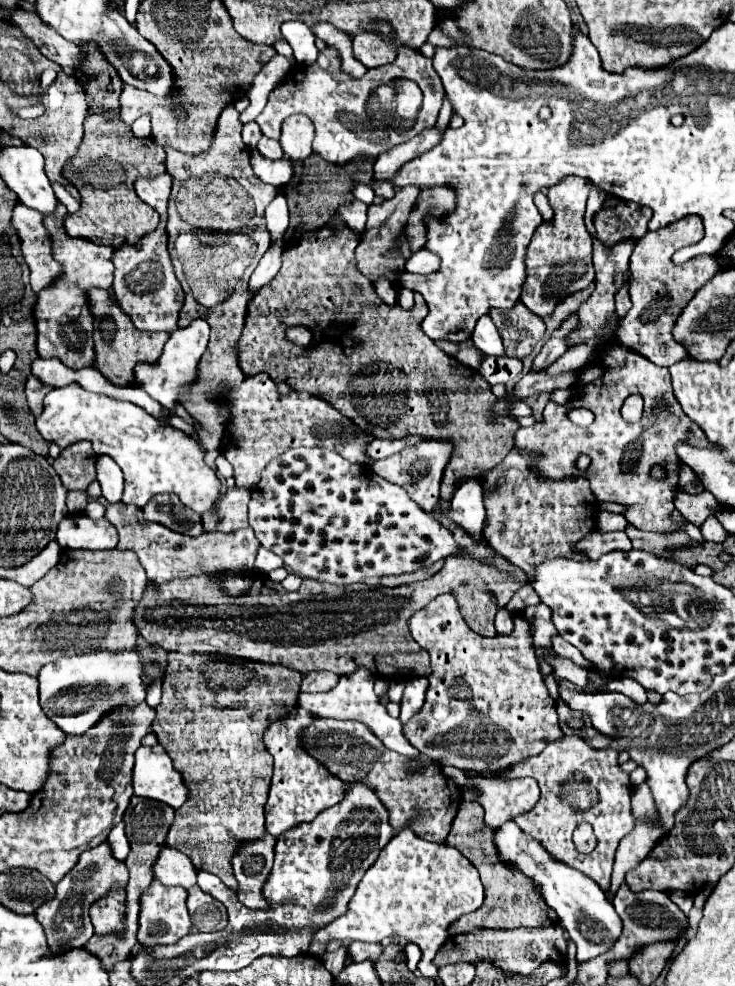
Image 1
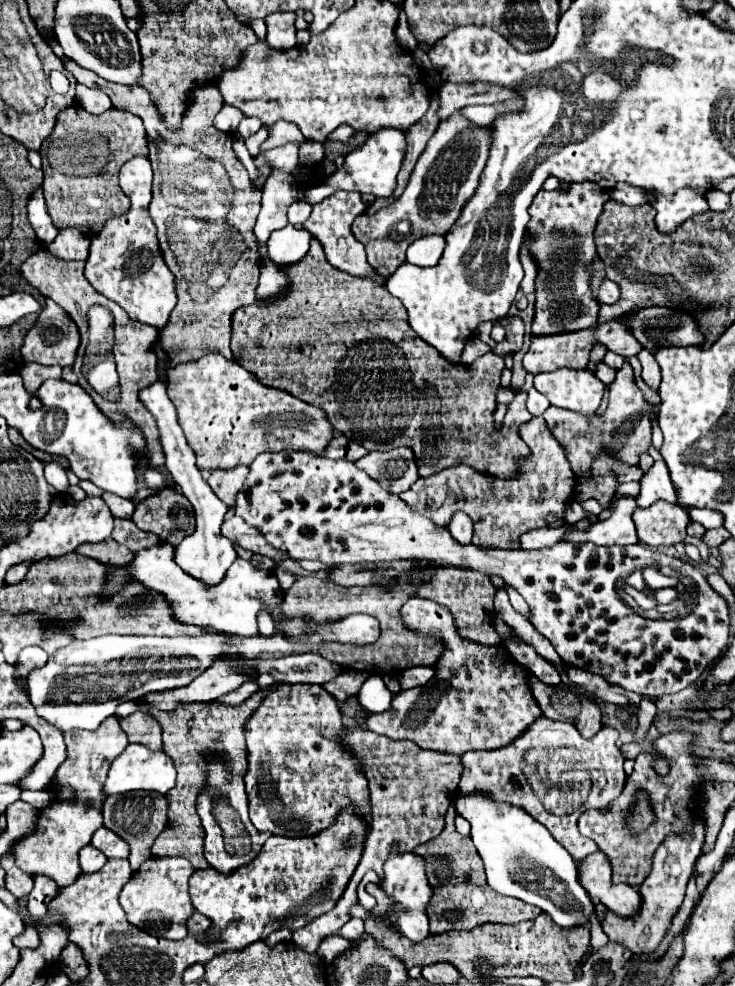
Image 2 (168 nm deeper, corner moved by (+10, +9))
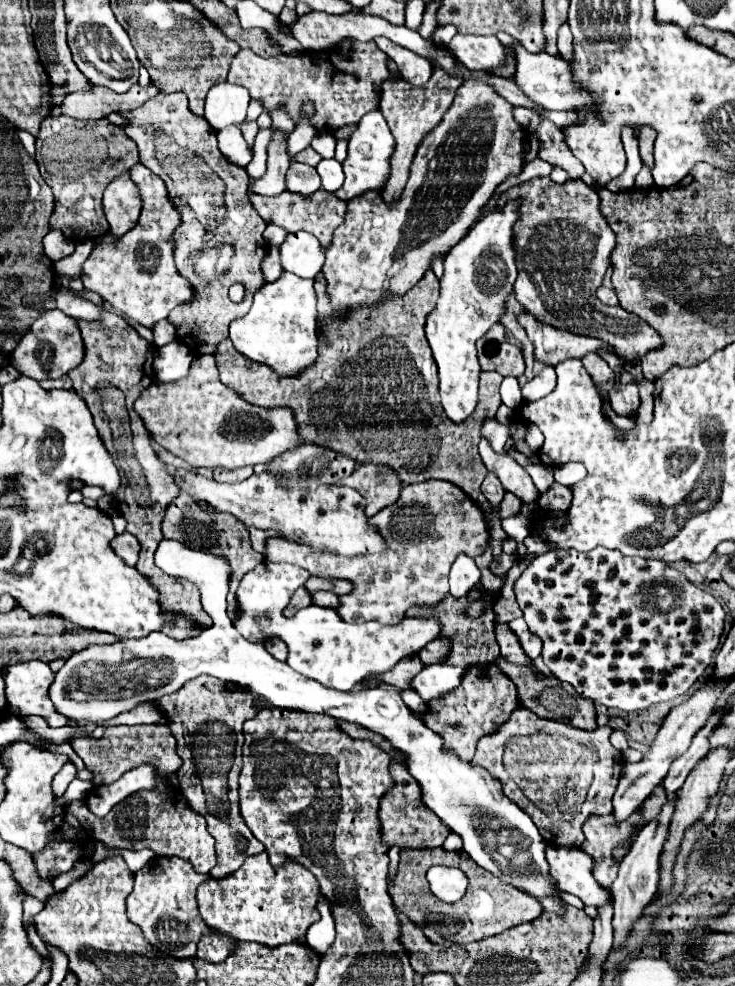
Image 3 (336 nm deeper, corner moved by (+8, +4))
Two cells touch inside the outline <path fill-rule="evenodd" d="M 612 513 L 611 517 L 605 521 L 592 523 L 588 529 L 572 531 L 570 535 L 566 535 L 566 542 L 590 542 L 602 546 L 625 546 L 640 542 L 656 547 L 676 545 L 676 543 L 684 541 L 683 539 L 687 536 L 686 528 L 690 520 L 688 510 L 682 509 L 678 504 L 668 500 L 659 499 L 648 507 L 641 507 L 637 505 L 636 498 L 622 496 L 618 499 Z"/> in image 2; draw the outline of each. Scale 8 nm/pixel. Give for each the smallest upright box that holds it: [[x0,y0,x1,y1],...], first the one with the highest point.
[[566,496,639,546],[632,499,690,547]]

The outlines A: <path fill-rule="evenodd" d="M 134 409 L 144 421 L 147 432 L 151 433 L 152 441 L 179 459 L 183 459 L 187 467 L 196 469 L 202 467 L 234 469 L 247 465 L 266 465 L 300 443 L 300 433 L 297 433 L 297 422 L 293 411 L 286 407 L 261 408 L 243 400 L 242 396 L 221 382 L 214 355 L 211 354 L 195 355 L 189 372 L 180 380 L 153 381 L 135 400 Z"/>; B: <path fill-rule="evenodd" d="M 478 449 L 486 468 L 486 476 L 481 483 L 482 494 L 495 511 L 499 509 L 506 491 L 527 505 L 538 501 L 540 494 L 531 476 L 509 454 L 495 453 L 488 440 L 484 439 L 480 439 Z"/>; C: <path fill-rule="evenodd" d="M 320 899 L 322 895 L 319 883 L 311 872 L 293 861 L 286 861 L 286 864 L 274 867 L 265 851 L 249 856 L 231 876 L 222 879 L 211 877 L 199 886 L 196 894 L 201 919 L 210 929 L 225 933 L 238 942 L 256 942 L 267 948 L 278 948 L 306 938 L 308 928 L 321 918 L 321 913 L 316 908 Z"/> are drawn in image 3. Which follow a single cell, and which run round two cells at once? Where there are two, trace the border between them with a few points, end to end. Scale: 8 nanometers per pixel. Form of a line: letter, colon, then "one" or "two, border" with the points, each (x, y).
A: one
B: two, border (486, 473), (491, 472), (506, 490)
C: one

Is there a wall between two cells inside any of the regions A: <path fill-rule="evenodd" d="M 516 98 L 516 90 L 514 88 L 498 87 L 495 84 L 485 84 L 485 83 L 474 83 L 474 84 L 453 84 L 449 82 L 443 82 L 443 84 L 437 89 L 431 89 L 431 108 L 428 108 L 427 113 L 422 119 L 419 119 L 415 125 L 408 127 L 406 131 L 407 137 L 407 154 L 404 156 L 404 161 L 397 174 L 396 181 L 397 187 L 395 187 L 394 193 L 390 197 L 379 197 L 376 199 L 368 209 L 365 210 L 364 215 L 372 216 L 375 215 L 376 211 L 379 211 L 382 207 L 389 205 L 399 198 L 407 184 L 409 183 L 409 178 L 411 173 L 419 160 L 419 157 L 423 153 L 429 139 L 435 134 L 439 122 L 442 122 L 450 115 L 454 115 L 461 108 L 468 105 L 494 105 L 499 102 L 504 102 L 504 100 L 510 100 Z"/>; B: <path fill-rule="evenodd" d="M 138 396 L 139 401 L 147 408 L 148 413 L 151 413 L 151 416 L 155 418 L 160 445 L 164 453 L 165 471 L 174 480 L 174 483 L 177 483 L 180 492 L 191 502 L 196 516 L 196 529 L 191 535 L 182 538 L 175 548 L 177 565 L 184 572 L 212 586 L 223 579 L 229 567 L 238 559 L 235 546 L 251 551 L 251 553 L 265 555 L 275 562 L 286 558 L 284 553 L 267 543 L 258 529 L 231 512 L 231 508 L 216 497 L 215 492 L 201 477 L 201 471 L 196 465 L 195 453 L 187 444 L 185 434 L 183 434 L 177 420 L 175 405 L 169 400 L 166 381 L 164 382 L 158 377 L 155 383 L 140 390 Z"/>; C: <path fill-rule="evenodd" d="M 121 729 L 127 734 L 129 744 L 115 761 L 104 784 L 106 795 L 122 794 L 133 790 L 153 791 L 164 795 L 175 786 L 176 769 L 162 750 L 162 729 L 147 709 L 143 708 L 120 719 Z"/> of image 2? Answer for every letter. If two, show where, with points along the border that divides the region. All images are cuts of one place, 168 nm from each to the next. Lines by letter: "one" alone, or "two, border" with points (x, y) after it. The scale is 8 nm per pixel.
A: two, border (436, 89), (437, 110), (435, 113), (440, 121)
B: two, border (231, 512), (222, 520), (219, 530), (235, 545)
C: two, border (129, 744), (131, 742), (139, 742), (151, 750), (161, 750)

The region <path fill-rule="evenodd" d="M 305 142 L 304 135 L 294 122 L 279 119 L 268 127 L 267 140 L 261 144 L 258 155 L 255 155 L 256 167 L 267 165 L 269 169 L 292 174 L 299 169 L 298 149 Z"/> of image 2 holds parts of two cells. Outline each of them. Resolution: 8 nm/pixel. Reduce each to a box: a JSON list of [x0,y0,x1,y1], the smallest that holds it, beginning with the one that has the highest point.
[[260,119,305,152],[253,143,300,174]]

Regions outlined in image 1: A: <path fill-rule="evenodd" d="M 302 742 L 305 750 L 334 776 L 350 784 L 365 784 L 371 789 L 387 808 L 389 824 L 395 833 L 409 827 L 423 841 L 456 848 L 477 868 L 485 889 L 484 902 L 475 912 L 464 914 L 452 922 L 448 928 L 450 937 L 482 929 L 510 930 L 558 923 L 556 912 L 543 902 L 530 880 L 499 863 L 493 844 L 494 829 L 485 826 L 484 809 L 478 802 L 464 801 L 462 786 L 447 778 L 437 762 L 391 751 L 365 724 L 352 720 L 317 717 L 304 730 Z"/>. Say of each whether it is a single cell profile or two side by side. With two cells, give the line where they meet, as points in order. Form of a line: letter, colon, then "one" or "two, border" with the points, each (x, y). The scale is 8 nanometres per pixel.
A: two, border (463, 801), (458, 806), (452, 819), (444, 843)

